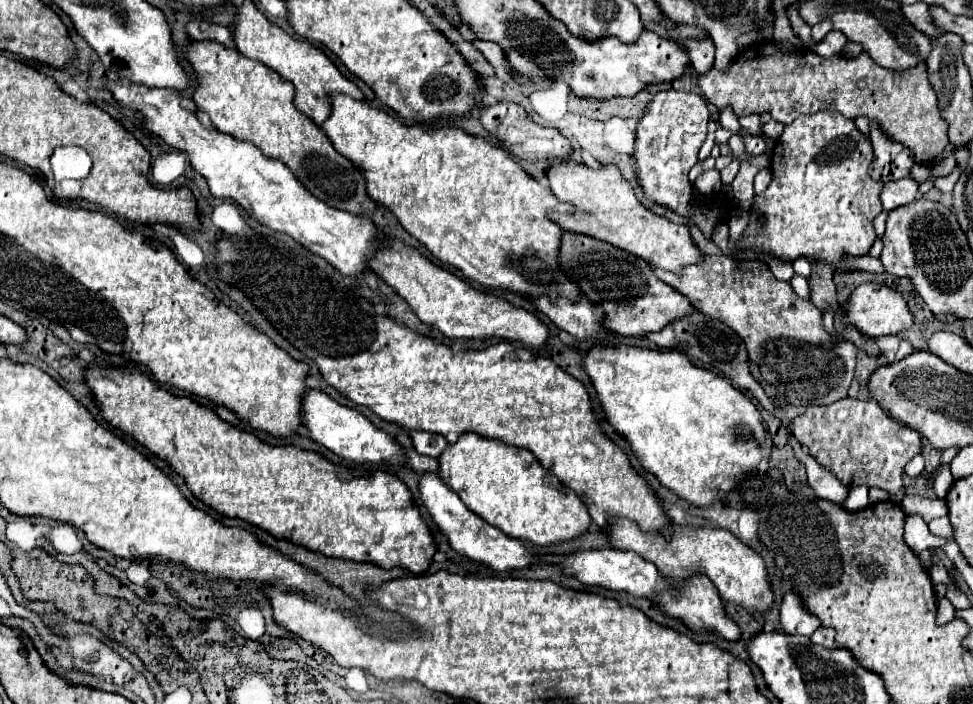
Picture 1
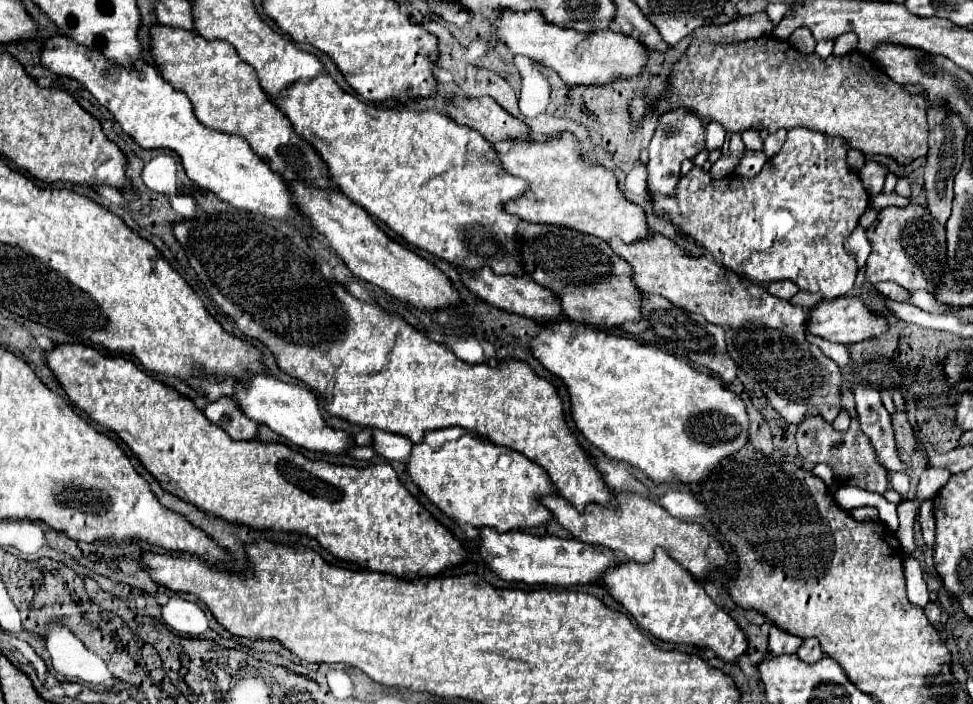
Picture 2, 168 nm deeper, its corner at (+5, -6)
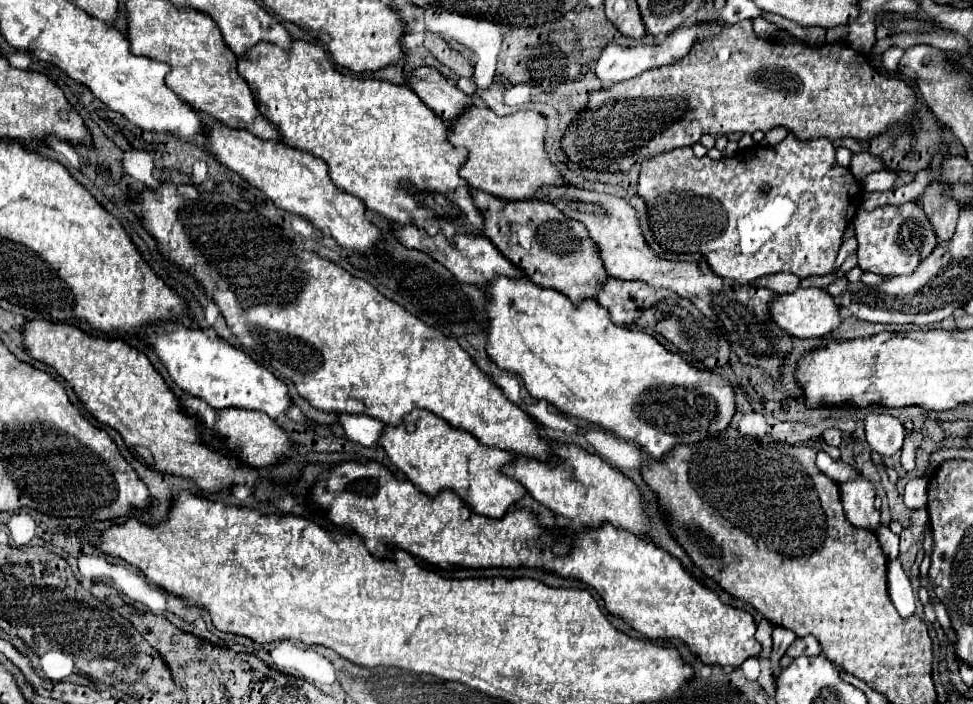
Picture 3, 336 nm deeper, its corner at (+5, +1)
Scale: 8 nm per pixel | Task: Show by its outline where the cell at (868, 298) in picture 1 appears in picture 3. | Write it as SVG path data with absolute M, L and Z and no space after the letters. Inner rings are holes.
M797 288L791 294L775 296L775 300L771 302L771 316L795 338L823 338L843 324L839 304L833 300L831 294L821 288Z

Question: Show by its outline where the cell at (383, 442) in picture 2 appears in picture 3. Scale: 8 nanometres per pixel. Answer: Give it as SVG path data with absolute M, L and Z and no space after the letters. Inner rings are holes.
M345 414L345 416L339 416L339 422L347 438L353 442L359 442L361 446L379 444L379 436L383 434L383 428L385 428L383 422L365 414Z

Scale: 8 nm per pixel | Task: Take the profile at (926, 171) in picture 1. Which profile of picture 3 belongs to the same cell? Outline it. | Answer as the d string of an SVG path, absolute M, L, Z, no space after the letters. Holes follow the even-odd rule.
M883 170L883 172L875 172L875 174L869 174L867 178L863 178L863 188L867 192L887 192L895 186L895 180L897 180L897 174L891 172L891 170Z

